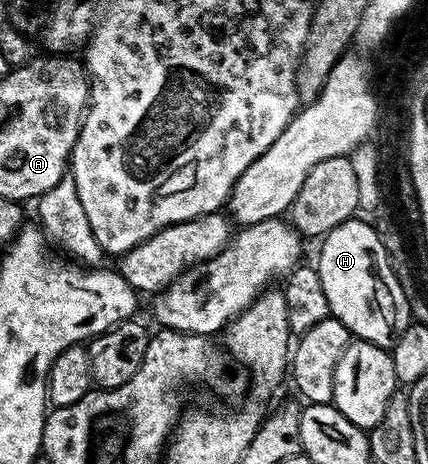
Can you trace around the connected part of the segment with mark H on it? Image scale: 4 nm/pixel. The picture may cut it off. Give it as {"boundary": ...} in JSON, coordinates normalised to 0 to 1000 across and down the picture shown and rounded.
{"boundary":[[[825,468],[783,489],[769,506],[755,509],[750,524],[757,526],[748,532],[748,560],[736,560],[734,573],[752,597],[752,623],[762,629],[773,685],[799,692],[799,700],[808,700],[815,724],[914,752],[930,735],[930,726],[939,726],[939,718],[953,707],[956,647],[911,575],[902,537],[895,534],[895,524],[871,483],[860,476],[848,481],[841,468]]]}

